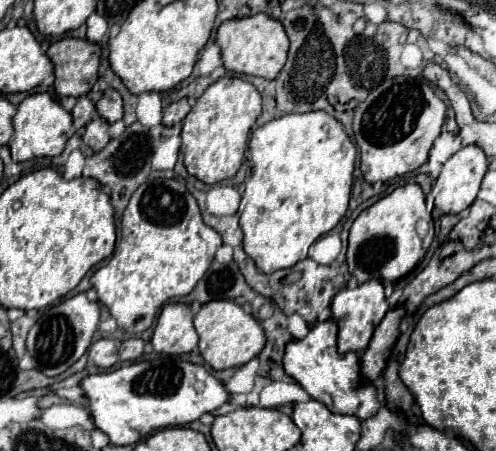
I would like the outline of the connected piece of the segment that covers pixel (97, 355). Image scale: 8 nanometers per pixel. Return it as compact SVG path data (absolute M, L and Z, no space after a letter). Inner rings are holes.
M100 338L96 340L90 350L88 358L98 366L98 368L110 368L118 362L118 346L112 338Z

